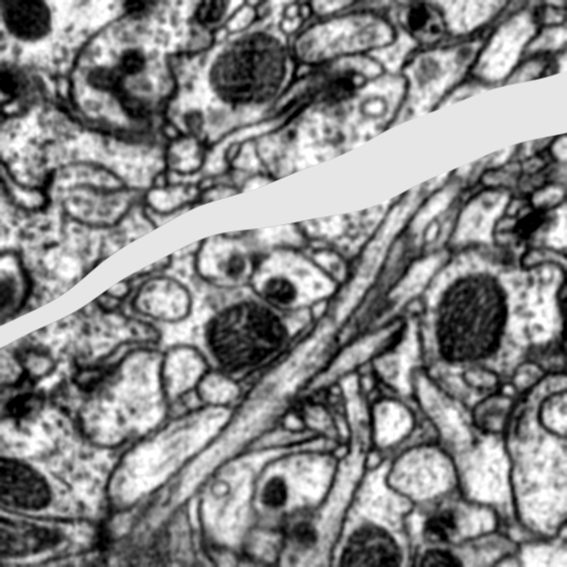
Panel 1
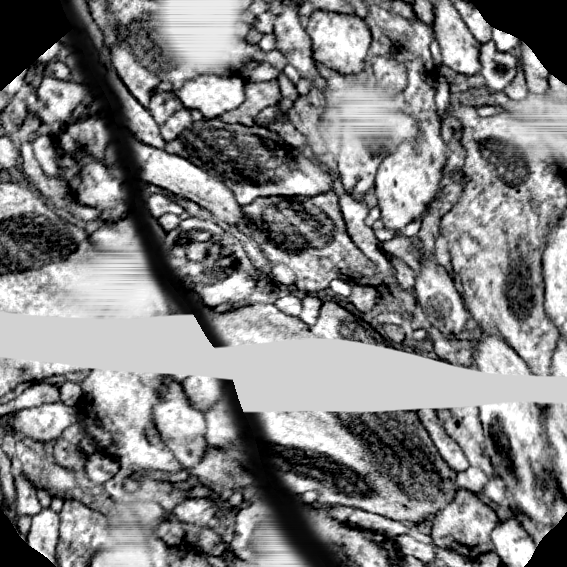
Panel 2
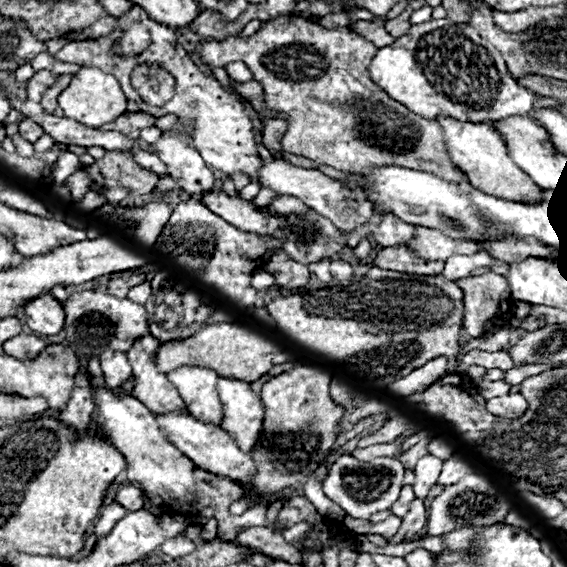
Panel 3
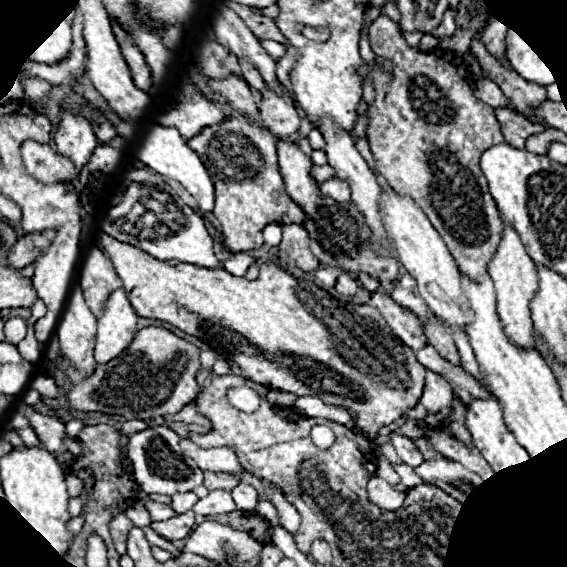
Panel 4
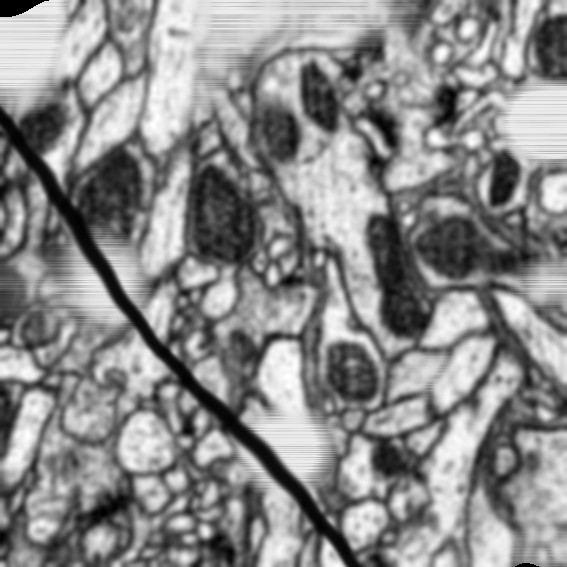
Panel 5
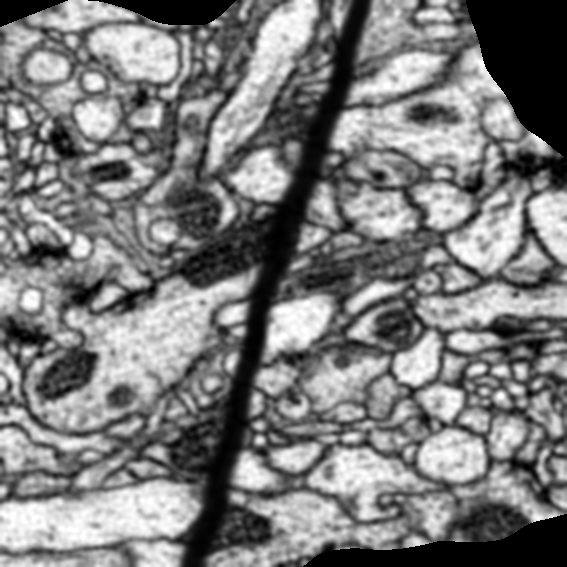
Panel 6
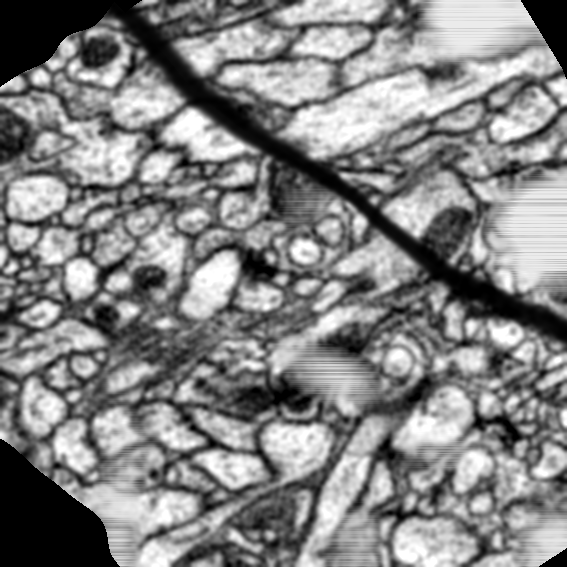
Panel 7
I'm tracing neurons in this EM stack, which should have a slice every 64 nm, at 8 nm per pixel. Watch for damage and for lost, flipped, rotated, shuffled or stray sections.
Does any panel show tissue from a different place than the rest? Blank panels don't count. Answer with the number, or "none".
1

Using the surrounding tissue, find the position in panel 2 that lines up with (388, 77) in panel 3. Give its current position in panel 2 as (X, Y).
(554, 229)

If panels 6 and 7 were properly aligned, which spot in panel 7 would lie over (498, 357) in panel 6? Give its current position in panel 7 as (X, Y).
(5, 306)

